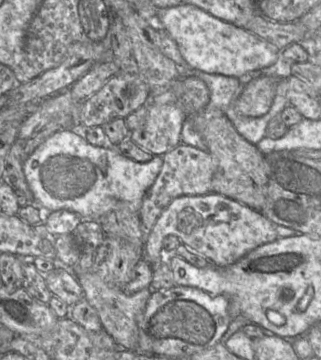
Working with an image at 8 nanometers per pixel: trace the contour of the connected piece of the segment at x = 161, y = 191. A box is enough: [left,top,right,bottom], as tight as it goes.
[140,144,216,231]

